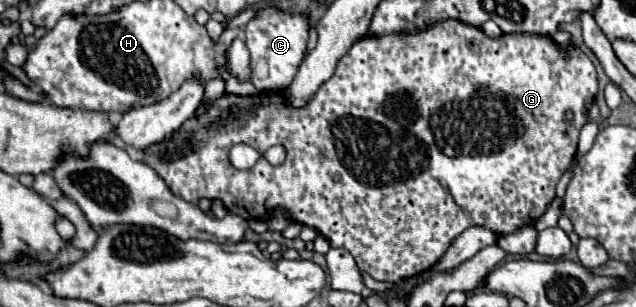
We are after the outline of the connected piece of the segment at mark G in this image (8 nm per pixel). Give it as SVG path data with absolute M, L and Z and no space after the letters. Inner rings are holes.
M440 20L432 24L428 30L420 30L416 34L398 32L398 34L384 34L384 36L364 36L358 42L352 44L352 48L338 60L336 70L330 80L326 80L314 98L302 106L294 108L286 100L286 92L274 94L270 92L258 92L252 96L238 96L224 92L214 102L206 104L206 112L192 114L166 142L156 142L154 146L148 146L142 152L142 162L146 162L172 190L172 194L198 204L202 198L208 200L222 200L226 210L232 214L242 216L244 220L270 220L274 210L286 210L288 216L294 222L300 222L304 226L310 226L322 234L332 248L346 248L360 270L366 270L374 280L384 282L396 282L400 278L416 276L428 268L432 268L442 254L450 248L452 240L462 234L470 226L484 226L494 230L496 234L508 234L520 226L534 224L546 210L546 206L554 200L554 190L562 174L568 170L576 146L578 146L578 132L582 124L578 124L578 116L586 116L586 96L588 102L594 100L598 92L598 80L596 70L590 58L574 48L570 52L570 58L566 58L554 40L546 36L534 36L534 34L502 34L500 38L488 38L480 28L468 26L458 20ZM566 112L572 112L572 120L566 118ZM244 142L264 154L274 144L282 144L286 148L286 160L280 166L272 166L264 156L246 172L236 170L230 160L228 152L234 144Z

